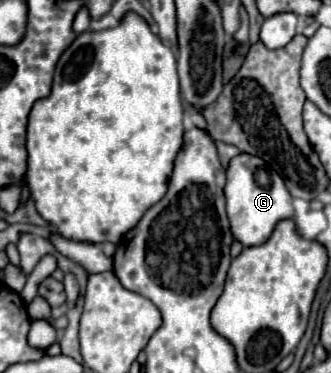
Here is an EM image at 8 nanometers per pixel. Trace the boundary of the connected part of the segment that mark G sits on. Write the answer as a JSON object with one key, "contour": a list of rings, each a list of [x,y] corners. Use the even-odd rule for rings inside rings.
{"contour":[[[238,154],[236,158],[230,160],[226,178],[228,178],[226,188],[224,188],[226,212],[228,212],[232,234],[242,246],[250,248],[250,246],[264,244],[272,236],[278,222],[294,218],[292,196],[290,196],[290,192],[286,192],[284,180],[276,172],[266,170],[264,162],[260,158]],[[260,170],[266,172],[268,180],[260,178]]]}

